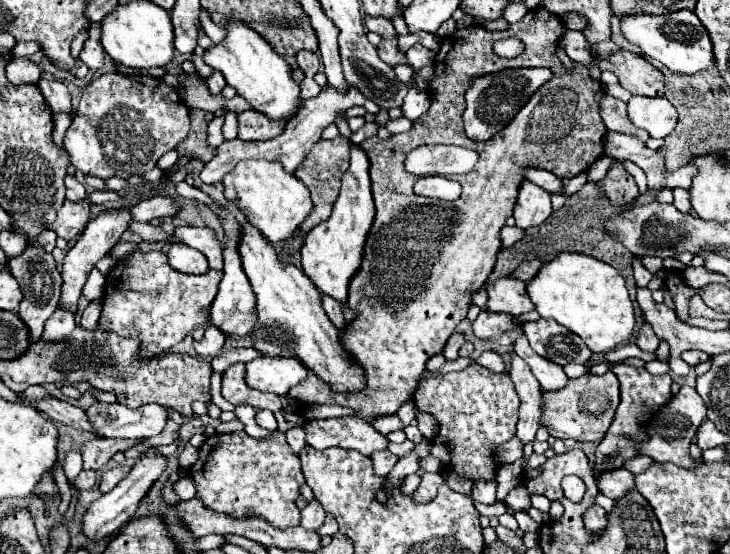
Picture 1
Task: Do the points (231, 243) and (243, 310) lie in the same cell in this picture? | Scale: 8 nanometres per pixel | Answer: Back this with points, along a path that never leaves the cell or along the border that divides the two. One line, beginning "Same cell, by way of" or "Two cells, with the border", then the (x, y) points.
Same cell, by way of (236, 277)

